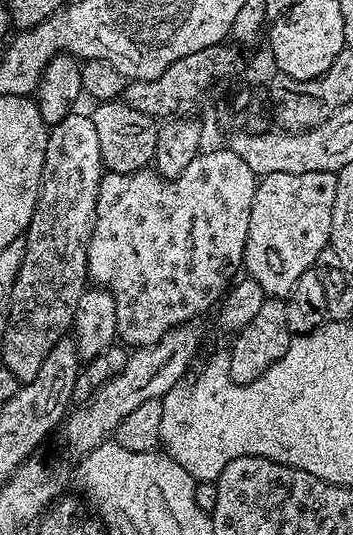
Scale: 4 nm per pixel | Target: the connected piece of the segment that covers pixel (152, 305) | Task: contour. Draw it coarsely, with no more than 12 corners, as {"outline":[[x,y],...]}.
{"outline":[[256,176],[97,179],[86,270],[154,346],[239,273]]}

